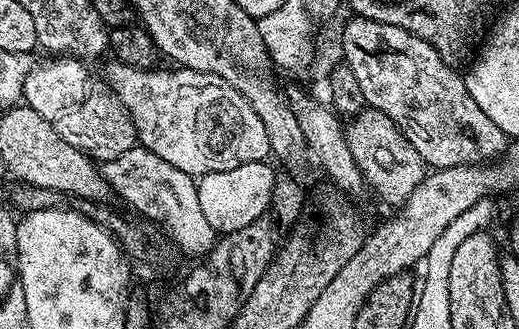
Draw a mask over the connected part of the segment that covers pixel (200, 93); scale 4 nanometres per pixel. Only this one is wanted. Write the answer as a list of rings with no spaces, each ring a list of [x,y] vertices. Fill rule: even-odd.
[[[109,61],[105,67],[104,86],[119,97],[121,106],[125,107],[132,117],[138,144],[176,169],[194,177],[207,173],[223,173],[239,165],[259,163],[270,158],[268,155],[271,144],[267,129],[259,113],[255,113],[251,101],[247,101],[247,97],[243,97],[243,93],[239,93],[235,85],[223,81],[223,77],[215,73],[203,73],[190,67],[174,66],[173,71],[157,70],[132,67],[116,61]]]

